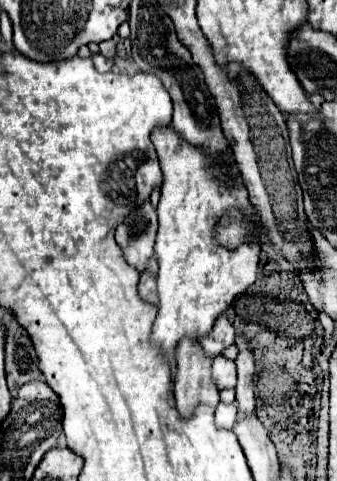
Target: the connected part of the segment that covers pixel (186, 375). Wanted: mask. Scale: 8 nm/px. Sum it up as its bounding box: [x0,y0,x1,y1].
[174,336,220,418]

